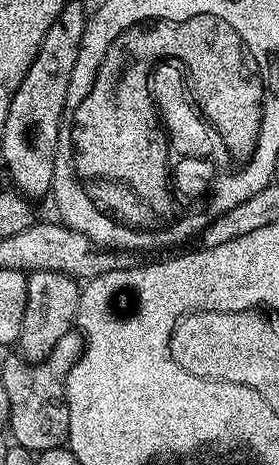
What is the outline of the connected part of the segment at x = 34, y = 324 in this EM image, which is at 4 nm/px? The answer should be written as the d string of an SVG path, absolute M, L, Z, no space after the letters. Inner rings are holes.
M33 272L26 286L26 318L22 318L22 334L18 352L29 362L44 360L58 346L62 334L73 331L80 310L81 285L62 272Z

